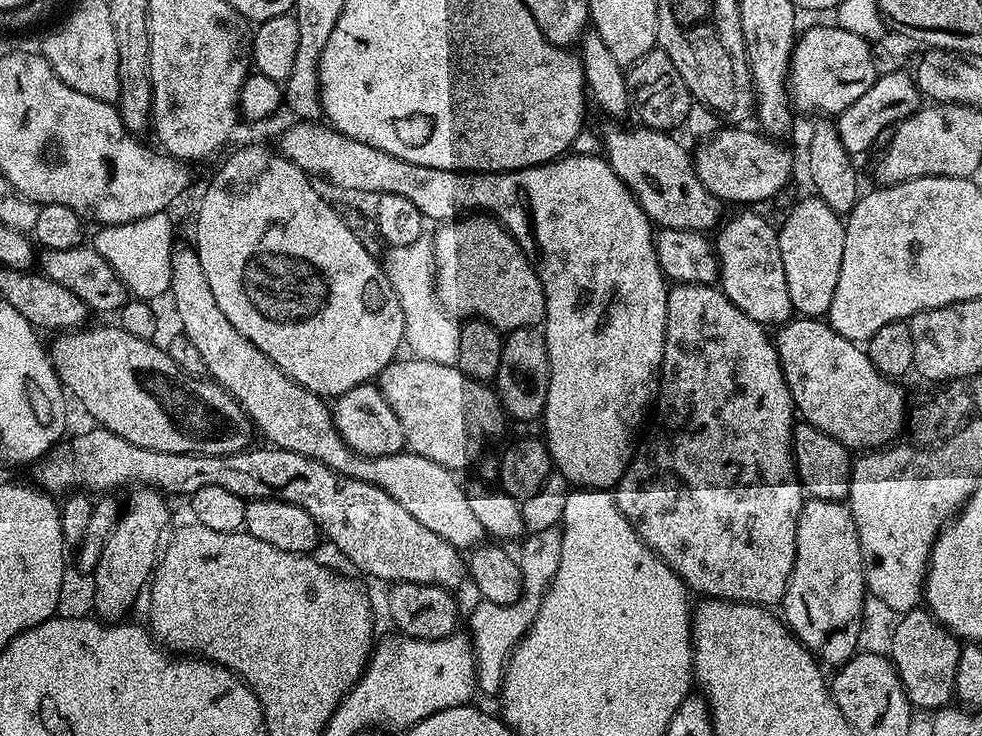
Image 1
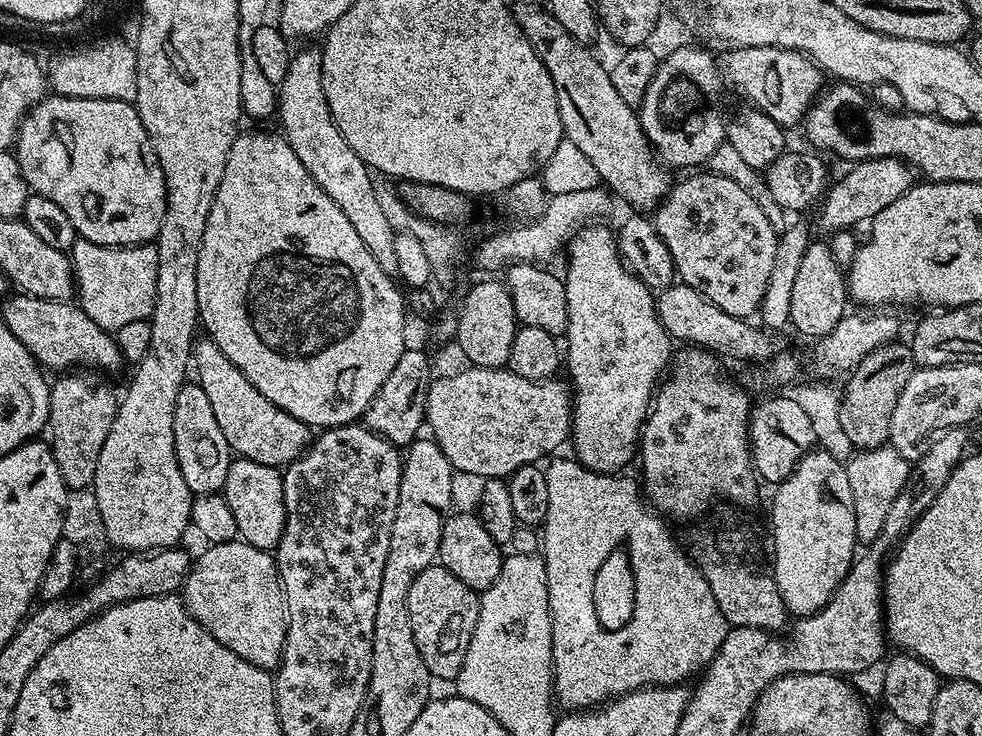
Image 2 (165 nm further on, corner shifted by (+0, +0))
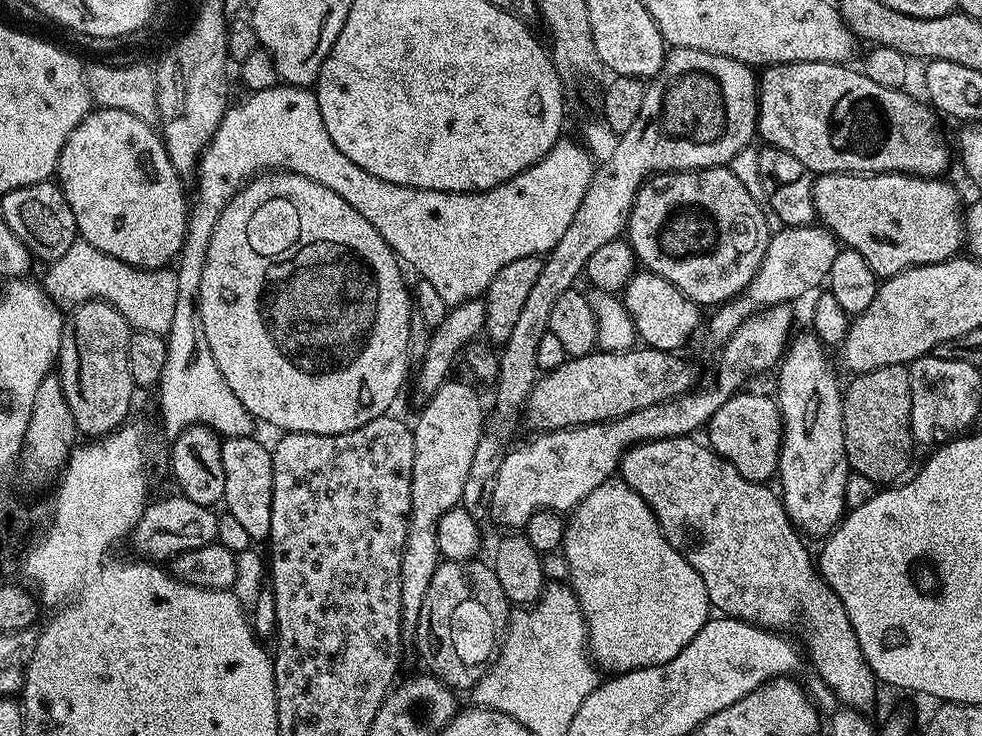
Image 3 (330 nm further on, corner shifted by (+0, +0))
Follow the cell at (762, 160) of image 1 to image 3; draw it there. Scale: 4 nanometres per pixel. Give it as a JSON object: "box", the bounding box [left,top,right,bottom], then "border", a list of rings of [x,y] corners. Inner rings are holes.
{"box":[812,172,966,278],"border":[[[826,172],[817,175],[812,182],[812,197],[816,207],[816,215],[819,223],[827,228],[837,241],[845,248],[853,248],[862,258],[866,258],[866,266],[874,270],[877,278],[887,278],[898,275],[907,268],[918,267],[922,264],[941,263],[955,257],[966,244],[964,234],[964,218],[962,215],[962,204],[960,208],[960,196],[952,184],[947,184],[947,179],[933,178],[930,176],[908,176],[905,172],[878,172],[875,174],[853,174],[850,172]]]}

